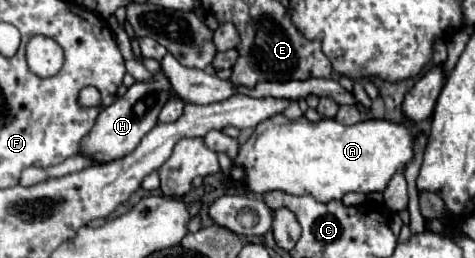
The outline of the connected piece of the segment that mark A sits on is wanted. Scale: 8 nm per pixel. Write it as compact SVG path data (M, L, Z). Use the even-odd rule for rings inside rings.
M277 114L265 122L261 122L249 140L239 146L237 158L233 160L233 166L241 166L245 172L245 190L251 194L267 194L273 190L281 190L285 194L293 196L313 196L317 202L331 202L341 200L347 192L383 192L391 180L391 176L407 166L413 158L413 140L415 136L409 132L405 124L395 124L389 120L363 120L355 126L339 124L337 120L319 120L309 122L305 116L299 120L289 122L283 114Z

